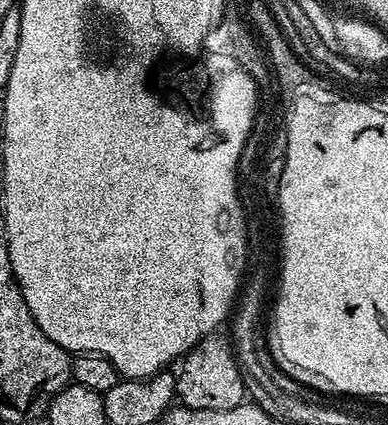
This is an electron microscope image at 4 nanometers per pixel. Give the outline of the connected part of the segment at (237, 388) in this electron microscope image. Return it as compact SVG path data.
M219 336L202 338L181 359L176 370L176 398L188 408L236 408L247 397L243 371L238 371L238 362L234 359L234 350Z

